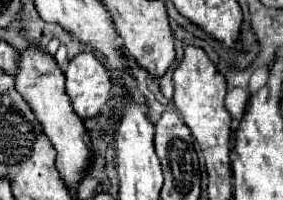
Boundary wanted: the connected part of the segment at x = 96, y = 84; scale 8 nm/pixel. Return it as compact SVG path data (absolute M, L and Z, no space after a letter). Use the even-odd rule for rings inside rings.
M80 52L70 60L66 74L66 94L74 112L86 120L98 116L102 106L112 98L112 82L104 64L92 52Z

